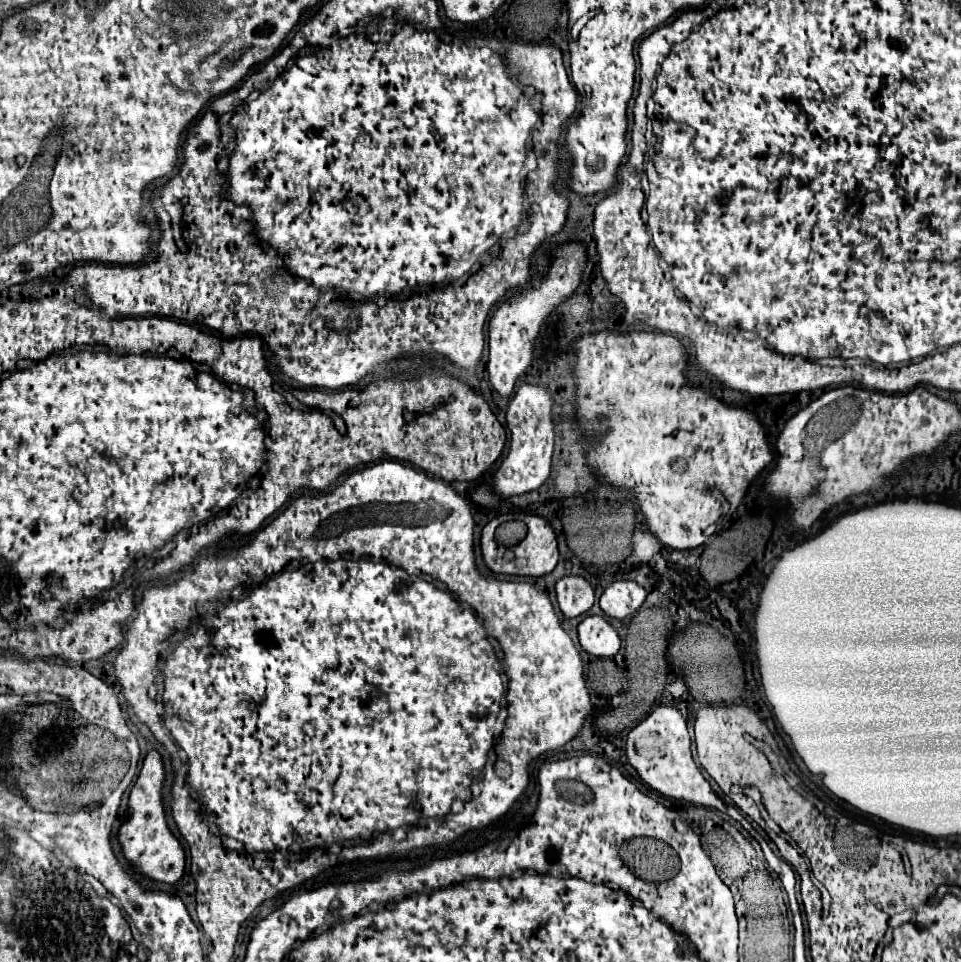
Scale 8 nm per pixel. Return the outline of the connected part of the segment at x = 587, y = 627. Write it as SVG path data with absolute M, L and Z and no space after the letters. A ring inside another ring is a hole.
M586 616L578 624L580 646L594 656L612 658L620 650L620 636L616 628L602 616Z

